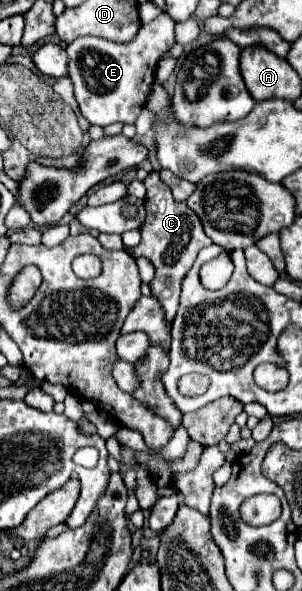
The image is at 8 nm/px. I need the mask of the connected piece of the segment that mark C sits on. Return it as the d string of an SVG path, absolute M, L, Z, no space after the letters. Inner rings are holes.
M151 172L145 178L143 184L147 188L147 196L145 196L147 216L145 216L145 222L141 226L141 242L139 242L139 246L135 246L127 252L133 254L133 258L145 256L153 262L155 278L149 284L151 294L161 300L167 320L173 322L175 312L177 312L177 304L179 304L183 276L193 266L193 262L197 258L197 252L205 246L211 246L213 242L203 232L203 224L199 222L199 216L187 206L187 202L175 202L173 200L171 188L159 178L159 172Z

